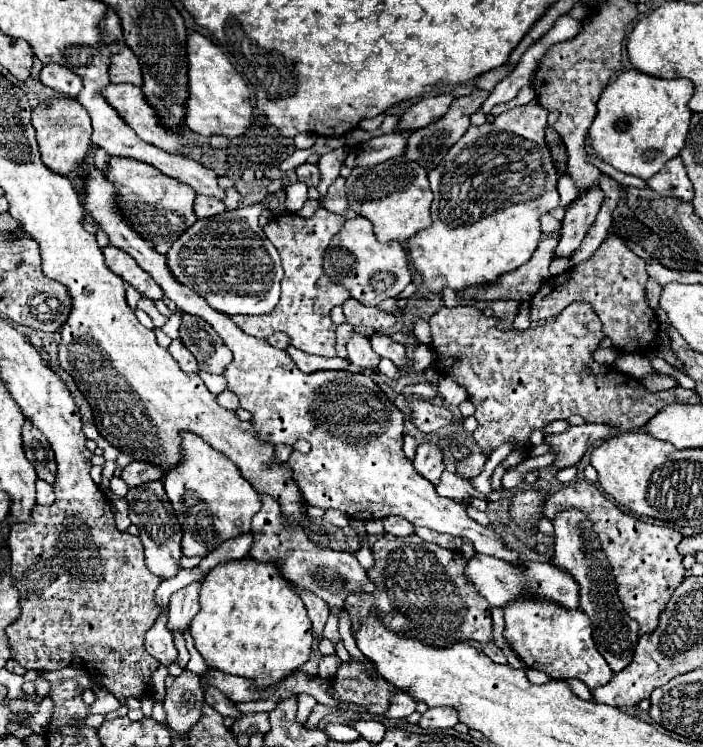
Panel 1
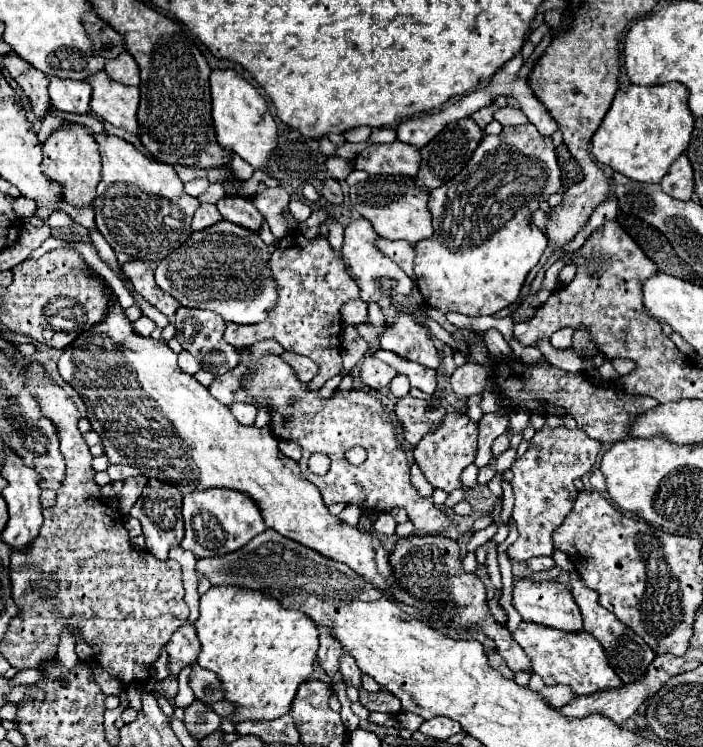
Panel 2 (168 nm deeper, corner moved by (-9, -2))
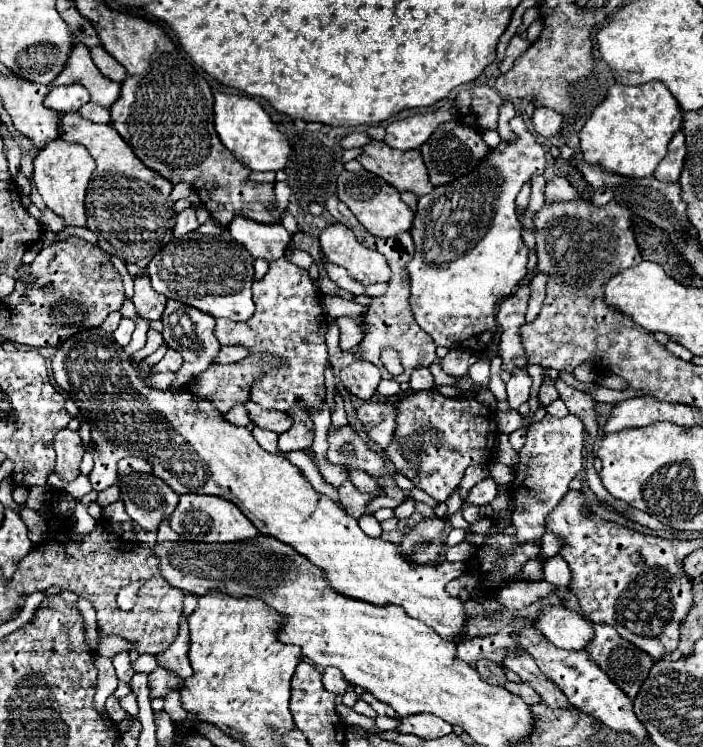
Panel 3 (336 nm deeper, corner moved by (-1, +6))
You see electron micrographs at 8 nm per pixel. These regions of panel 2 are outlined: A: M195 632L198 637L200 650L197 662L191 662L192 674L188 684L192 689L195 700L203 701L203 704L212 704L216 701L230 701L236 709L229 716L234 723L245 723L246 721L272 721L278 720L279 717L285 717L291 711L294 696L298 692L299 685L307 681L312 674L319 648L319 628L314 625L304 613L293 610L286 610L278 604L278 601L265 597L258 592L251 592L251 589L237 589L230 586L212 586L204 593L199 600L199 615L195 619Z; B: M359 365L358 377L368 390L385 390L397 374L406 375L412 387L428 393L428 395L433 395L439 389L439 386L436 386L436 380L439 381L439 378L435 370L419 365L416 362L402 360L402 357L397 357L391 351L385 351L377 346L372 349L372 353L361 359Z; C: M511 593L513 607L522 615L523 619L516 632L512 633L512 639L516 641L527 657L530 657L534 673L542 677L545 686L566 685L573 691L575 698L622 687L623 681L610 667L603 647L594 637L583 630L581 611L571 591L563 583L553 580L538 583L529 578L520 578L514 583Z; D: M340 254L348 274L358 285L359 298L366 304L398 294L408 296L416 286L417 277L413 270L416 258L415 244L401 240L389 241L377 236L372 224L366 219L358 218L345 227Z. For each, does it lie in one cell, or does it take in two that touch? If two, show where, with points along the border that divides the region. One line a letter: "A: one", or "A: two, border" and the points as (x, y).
A: two, border (197, 662), (199, 666), (211, 671), (218, 679), (223, 699)
B: two, border (372, 353), (384, 362), (397, 373)
C: two, border (523, 620), (543, 624), (546, 627), (557, 628), (565, 632), (582, 631)
D: two, border (377, 236), (374, 239), (374, 243), (378, 250), (393, 260), (415, 283)

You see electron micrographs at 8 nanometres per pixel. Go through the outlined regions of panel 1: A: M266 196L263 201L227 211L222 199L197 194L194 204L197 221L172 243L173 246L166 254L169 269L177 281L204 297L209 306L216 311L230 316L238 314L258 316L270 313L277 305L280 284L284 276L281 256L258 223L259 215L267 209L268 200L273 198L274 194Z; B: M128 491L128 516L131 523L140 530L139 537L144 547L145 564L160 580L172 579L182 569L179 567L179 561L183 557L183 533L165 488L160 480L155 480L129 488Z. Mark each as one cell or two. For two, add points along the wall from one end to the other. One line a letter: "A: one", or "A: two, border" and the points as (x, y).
A: two, border (226, 210), (205, 218), (197, 218)
B: one

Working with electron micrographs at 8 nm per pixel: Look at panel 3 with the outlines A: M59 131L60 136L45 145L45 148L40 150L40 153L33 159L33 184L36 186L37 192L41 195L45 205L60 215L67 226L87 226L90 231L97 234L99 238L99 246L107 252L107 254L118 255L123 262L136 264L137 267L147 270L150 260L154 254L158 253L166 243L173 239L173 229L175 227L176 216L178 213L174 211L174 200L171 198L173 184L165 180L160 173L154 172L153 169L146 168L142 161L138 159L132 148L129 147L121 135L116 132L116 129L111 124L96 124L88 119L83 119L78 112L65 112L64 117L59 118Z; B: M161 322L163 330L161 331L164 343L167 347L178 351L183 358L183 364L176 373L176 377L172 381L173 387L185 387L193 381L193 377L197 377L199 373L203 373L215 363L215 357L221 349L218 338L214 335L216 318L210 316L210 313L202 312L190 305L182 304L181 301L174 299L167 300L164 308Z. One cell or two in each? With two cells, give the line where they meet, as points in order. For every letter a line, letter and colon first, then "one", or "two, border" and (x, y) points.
A: two, border (59, 136), (81, 143), (95, 164), (84, 198), (87, 225)
B: one

